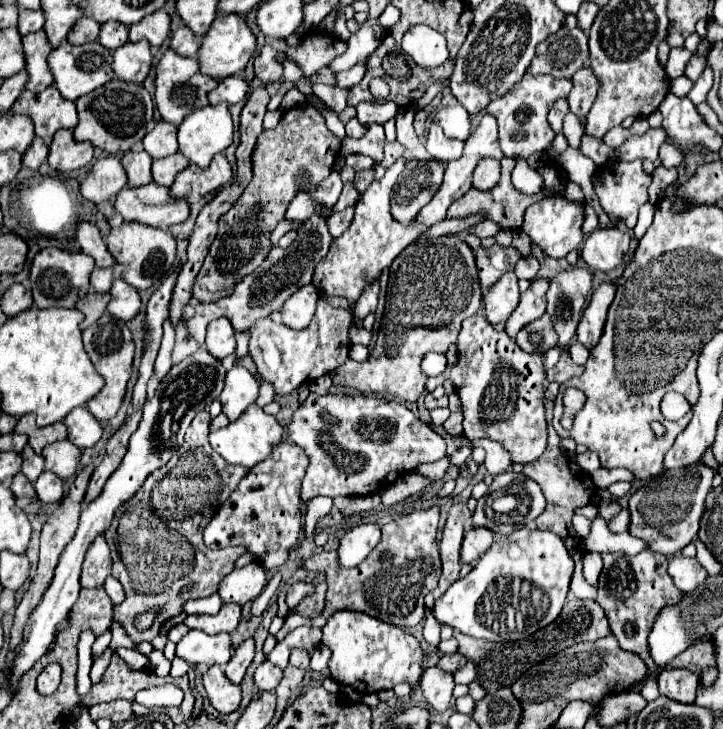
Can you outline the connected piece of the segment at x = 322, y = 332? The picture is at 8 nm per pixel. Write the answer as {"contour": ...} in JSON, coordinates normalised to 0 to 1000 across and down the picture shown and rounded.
{"contour":[[[441,409],[438,428],[422,453],[402,453],[394,444],[383,444],[372,436],[355,439],[347,453],[344,486],[358,508],[358,513],[378,527],[380,540],[402,540],[419,524],[433,524],[450,513],[458,513],[483,491],[483,450],[488,444],[488,431],[458,420],[450,409]]]}

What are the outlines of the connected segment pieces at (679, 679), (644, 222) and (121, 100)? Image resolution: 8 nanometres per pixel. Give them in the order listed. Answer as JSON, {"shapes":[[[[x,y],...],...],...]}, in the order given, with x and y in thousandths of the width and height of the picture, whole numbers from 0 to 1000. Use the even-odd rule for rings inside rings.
{"shapes":[[[[923,919],[914,922],[911,930],[911,949],[934,963],[961,963],[961,952],[967,944],[967,930],[953,919]]],[[[889,280],[887,283],[887,291],[884,291],[884,302],[881,302],[881,310],[876,313],[876,318],[878,318],[878,326],[884,329],[892,318],[895,318],[895,313],[900,310],[900,305],[903,305],[903,291],[906,291],[906,285],[903,285],[903,280]]],[[[165,107],[154,110],[151,115],[134,121],[134,126],[123,126],[112,134],[107,134],[107,154],[109,154],[109,170],[101,178],[101,187],[112,195],[120,192],[129,200],[151,209],[178,209],[184,198],[195,195],[203,184],[206,173],[212,170],[212,137],[201,118],[170,112]]]]}

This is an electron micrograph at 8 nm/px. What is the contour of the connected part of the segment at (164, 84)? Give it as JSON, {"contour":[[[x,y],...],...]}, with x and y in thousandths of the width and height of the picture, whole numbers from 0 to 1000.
{"contour":[[[231,69],[225,74],[225,80],[223,80],[223,85],[217,88],[217,110],[214,110],[214,118],[217,118],[217,126],[214,126],[217,151],[223,154],[225,165],[248,173],[261,154],[270,154],[270,151],[289,143],[286,129],[295,121],[300,121],[300,115],[303,112],[297,107],[289,107],[289,104],[278,102],[272,80],[256,80],[256,77],[248,77],[239,69]]]}

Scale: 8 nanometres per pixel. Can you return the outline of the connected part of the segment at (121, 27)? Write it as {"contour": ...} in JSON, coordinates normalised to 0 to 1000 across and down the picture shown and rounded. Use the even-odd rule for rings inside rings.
{"contour":[[[156,27],[145,30],[145,33],[140,33],[137,58],[145,60],[145,66],[151,66],[151,69],[162,69],[165,63],[178,58],[178,38],[173,33],[165,33]]]}

